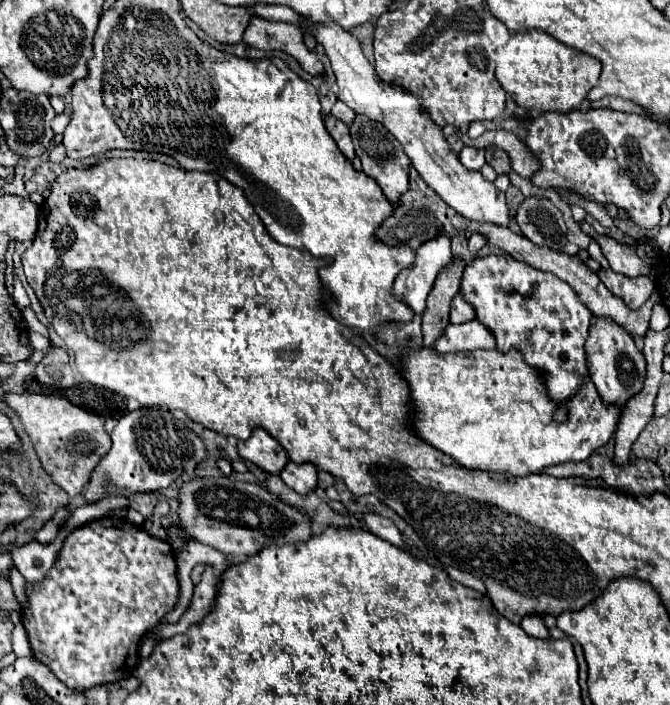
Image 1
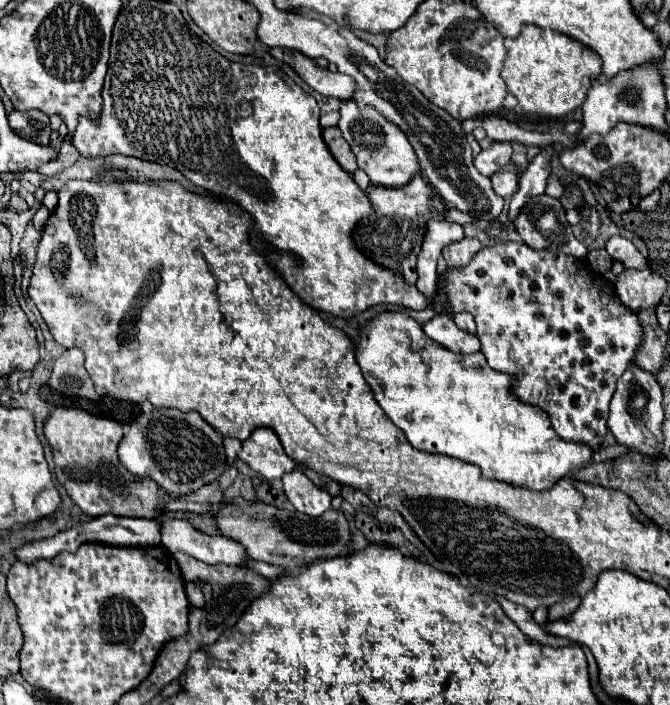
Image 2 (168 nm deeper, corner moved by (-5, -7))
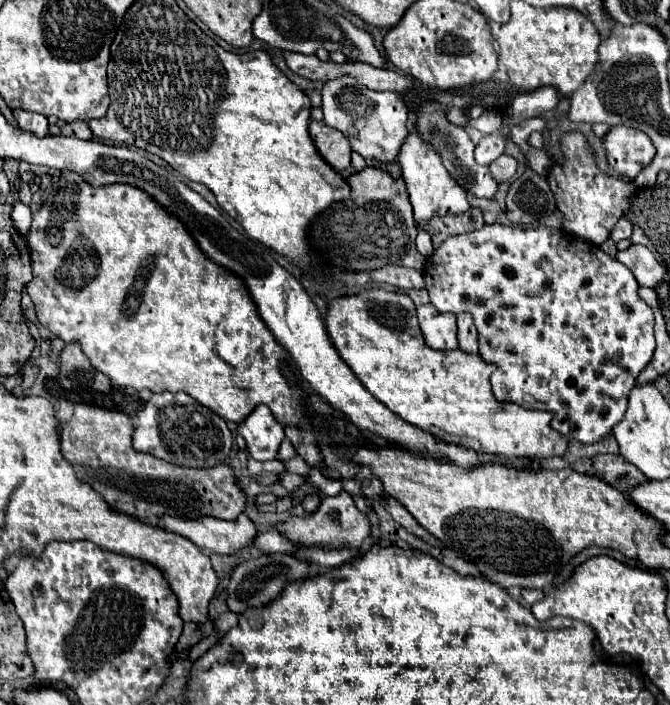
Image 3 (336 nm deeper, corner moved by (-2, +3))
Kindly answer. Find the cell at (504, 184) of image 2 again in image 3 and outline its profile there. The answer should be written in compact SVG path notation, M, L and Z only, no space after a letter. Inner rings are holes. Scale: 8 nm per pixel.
M502 154L500 158L496 158L490 166L490 174L492 178L502 184L502 182L508 182L514 174L516 174L516 168L518 168L518 160L514 156L508 156L508 154Z

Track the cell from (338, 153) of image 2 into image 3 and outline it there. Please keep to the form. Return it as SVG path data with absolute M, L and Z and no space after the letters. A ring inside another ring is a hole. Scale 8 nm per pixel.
M310 122L310 136L318 148L318 152L324 156L324 160L334 166L336 170L344 172L350 166L350 154L352 148L348 146L344 134L340 130L334 130L326 126L324 122Z

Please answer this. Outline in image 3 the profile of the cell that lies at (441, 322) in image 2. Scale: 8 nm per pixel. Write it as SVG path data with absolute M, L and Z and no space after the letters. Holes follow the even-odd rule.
M432 304L418 306L418 324L428 346L436 350L458 348L458 324L454 314L444 314Z

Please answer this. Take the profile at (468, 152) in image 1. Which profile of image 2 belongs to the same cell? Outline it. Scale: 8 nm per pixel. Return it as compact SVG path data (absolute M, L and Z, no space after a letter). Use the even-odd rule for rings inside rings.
M497 140L493 142L487 150L481 150L475 156L475 168L483 174L483 176L491 176L495 172L499 172L501 168L505 168L511 162L513 156L513 148L511 142L507 140Z

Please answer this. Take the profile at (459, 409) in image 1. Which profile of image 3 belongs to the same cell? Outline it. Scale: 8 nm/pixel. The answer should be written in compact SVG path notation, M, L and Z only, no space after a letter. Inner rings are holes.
M372 288L350 298L332 300L326 314L326 330L342 360L352 368L356 378L376 400L380 400L408 424L430 432L438 440L474 452L482 450L486 454L500 454L512 460L528 458L532 462L540 462L552 456L564 456L568 440L560 432L552 430L552 414L546 410L528 410L514 402L498 402L490 388L490 374L494 372L494 366L484 362L478 354L468 354L464 350L442 352L430 348L420 334L416 308L406 294Z

